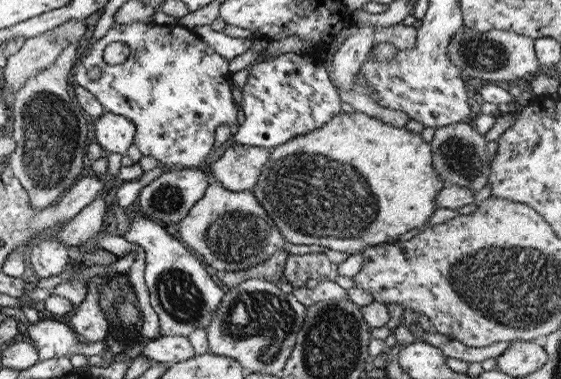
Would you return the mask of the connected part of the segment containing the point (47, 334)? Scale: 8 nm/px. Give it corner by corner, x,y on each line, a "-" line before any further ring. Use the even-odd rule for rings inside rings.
24,314
19,319
26,325
28,335
38,350
40,360
58,358
64,355
102,355
104,351
110,351
106,340
84,343
76,335
68,322
60,322
54,319
38,320
38,322
28,322
27,315

